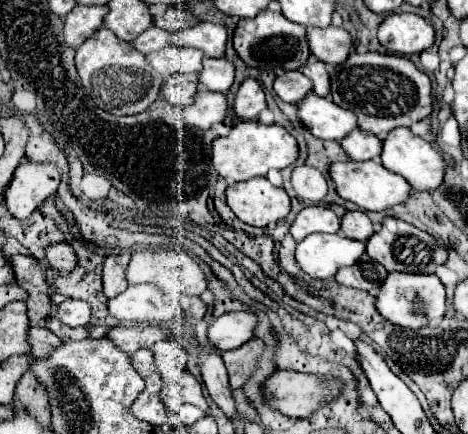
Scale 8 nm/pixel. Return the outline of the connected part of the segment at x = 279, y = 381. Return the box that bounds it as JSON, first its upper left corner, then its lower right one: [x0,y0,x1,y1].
[264,370,340,418]

